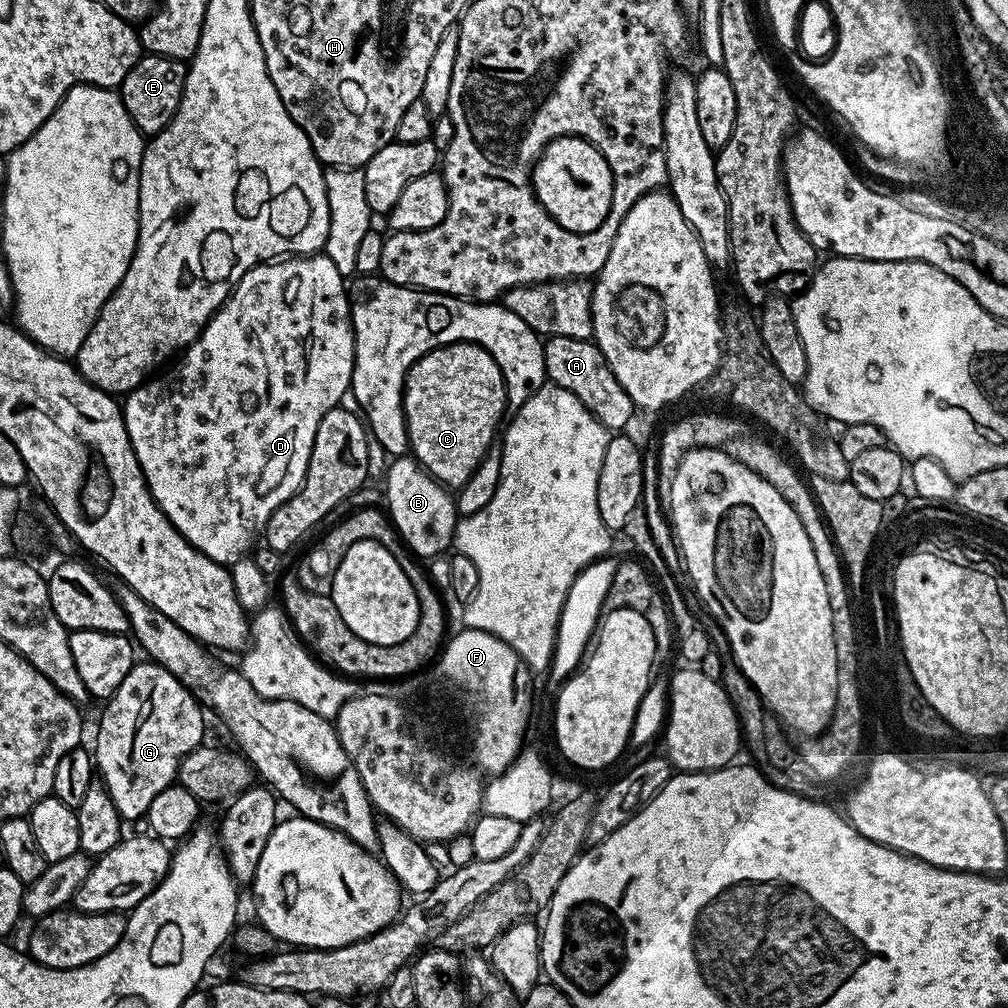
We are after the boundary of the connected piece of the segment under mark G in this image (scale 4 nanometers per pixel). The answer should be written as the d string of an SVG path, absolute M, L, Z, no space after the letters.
M133 663L122 686L103 705L94 747L95 771L124 822L147 816L150 802L177 779L186 754L205 743L205 709L192 689L161 664L140 663Z

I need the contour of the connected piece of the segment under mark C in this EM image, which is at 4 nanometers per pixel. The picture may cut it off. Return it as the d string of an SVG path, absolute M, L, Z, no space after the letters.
M461 342L430 350L404 377L404 417L411 455L445 488L463 488L497 439L507 406L502 370L485 348Z

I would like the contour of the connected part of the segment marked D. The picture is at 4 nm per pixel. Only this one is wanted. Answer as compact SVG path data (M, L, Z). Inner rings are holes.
M325 254L280 258L275 262L254 266L249 272L242 274L223 306L209 318L208 325L200 331L199 338L183 349L179 359L164 370L169 372L164 372L161 376L153 375L123 397L122 411L126 434L138 458L138 466L148 483L150 494L162 514L166 514L170 523L184 535L186 542L206 554L206 558L225 566L233 565L236 560L247 557L253 551L257 543L255 540L261 539L274 510L278 510L278 506L286 503L304 484L310 454L314 450L314 434L318 434L318 422L322 422L328 411L343 401L340 400L343 396L349 395L355 357L356 339L352 333L352 310L346 278Z

